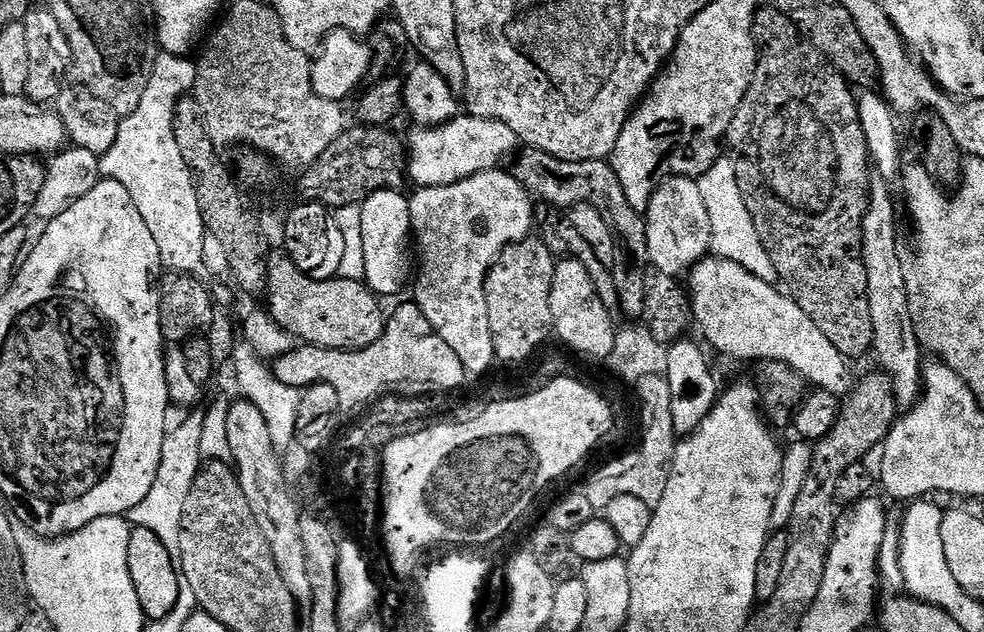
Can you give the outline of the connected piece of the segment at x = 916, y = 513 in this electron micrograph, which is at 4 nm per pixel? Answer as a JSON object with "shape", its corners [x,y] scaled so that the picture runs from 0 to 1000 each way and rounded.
{"shape":[[[927,794],[922,799],[919,831],[915,835],[915,905],[919,910],[918,935],[929,949],[936,949],[945,959],[953,959],[965,972],[967,946],[978,935],[961,886],[961,870],[957,867],[957,826],[960,805],[947,794]]]}

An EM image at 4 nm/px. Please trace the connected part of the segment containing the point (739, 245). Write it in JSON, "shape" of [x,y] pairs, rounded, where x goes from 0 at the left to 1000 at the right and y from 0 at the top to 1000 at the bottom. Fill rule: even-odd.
{"shape":[[[743,252],[729,253],[717,275],[709,280],[713,315],[717,320],[718,337],[722,339],[724,377],[723,403],[733,411],[750,415],[762,434],[777,440],[786,435],[783,402],[778,402],[778,389],[774,389],[774,377],[770,377],[770,364],[766,358],[766,345],[762,345],[762,332],[758,332],[758,320],[754,313],[754,301],[750,294],[748,263]]]}

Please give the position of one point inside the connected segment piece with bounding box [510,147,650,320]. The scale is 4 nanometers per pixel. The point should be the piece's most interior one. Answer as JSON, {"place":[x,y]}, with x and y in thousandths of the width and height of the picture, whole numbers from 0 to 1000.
{"place":[570,290]}

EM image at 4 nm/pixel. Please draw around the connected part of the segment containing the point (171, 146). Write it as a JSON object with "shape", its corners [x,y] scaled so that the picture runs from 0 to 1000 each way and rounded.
{"shape":[[[172,82],[160,84],[153,111],[152,128],[144,157],[133,180],[122,191],[118,222],[112,237],[103,245],[101,269],[105,283],[123,288],[132,305],[136,326],[144,342],[144,348],[152,362],[152,370],[161,388],[164,419],[172,429],[189,430],[204,446],[212,459],[220,449],[220,440],[207,421],[206,391],[209,362],[205,351],[205,335],[201,324],[200,302],[197,301],[195,277],[189,253],[182,239],[178,223],[176,187],[180,163],[184,153],[192,150],[200,127],[199,100],[188,89],[175,87]]]}

